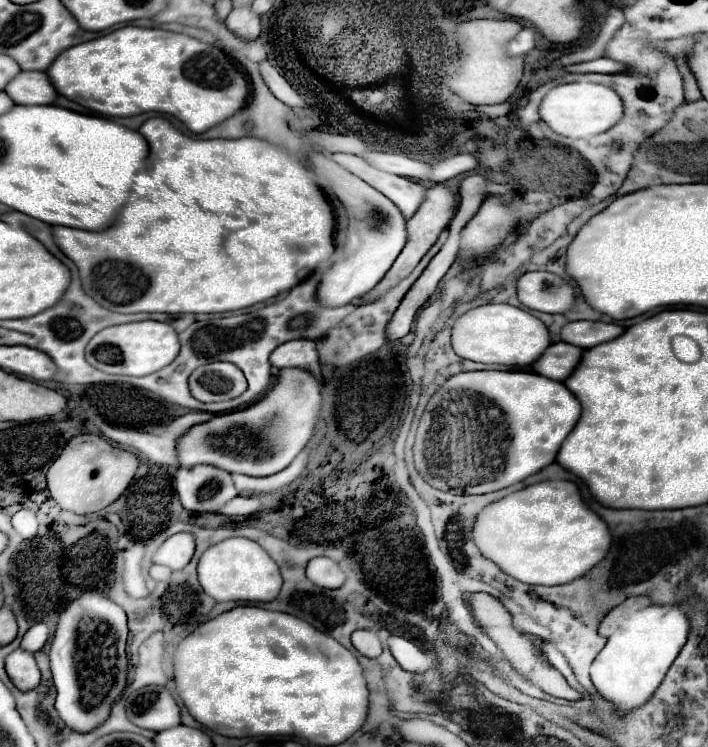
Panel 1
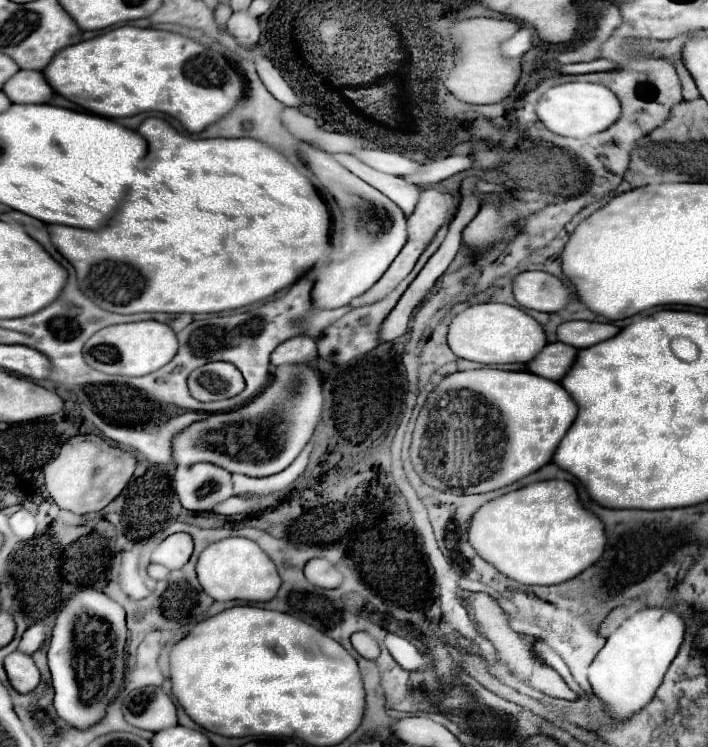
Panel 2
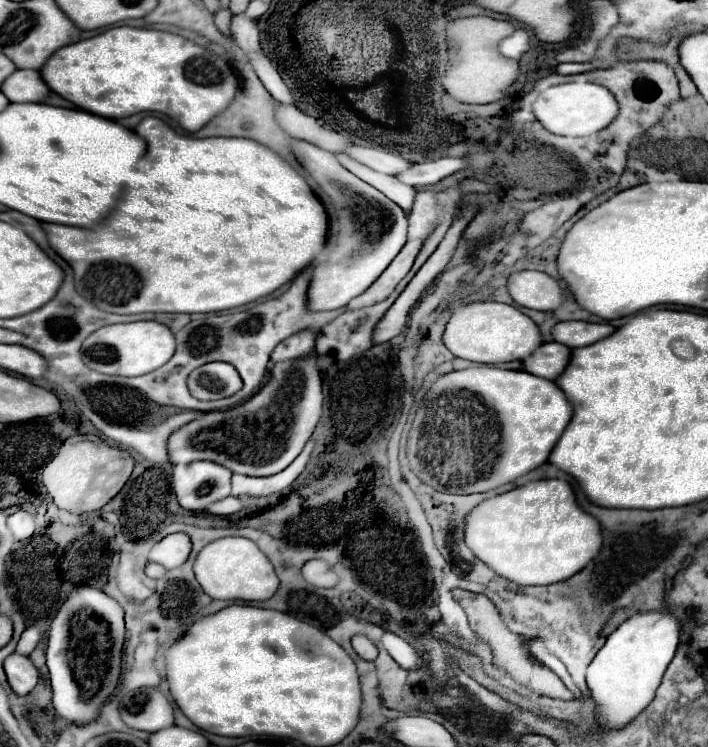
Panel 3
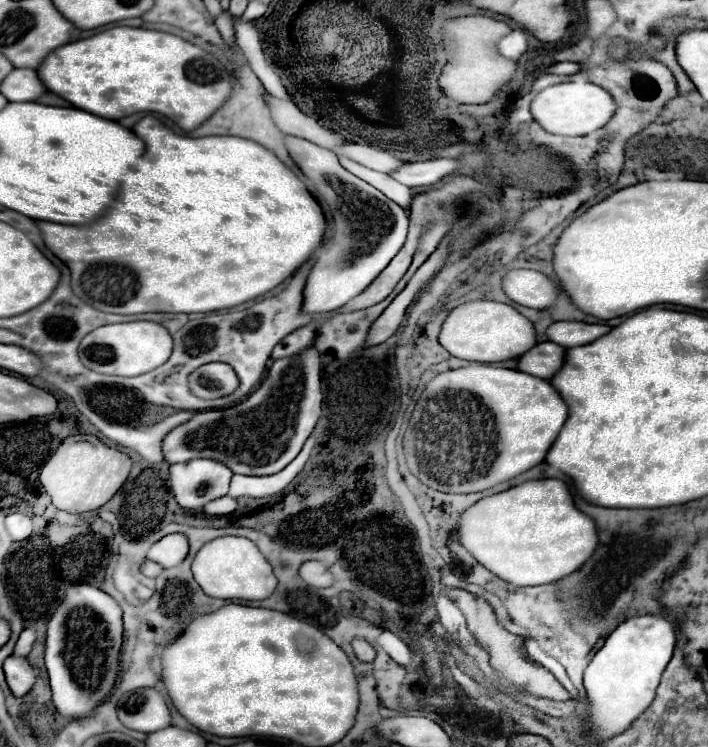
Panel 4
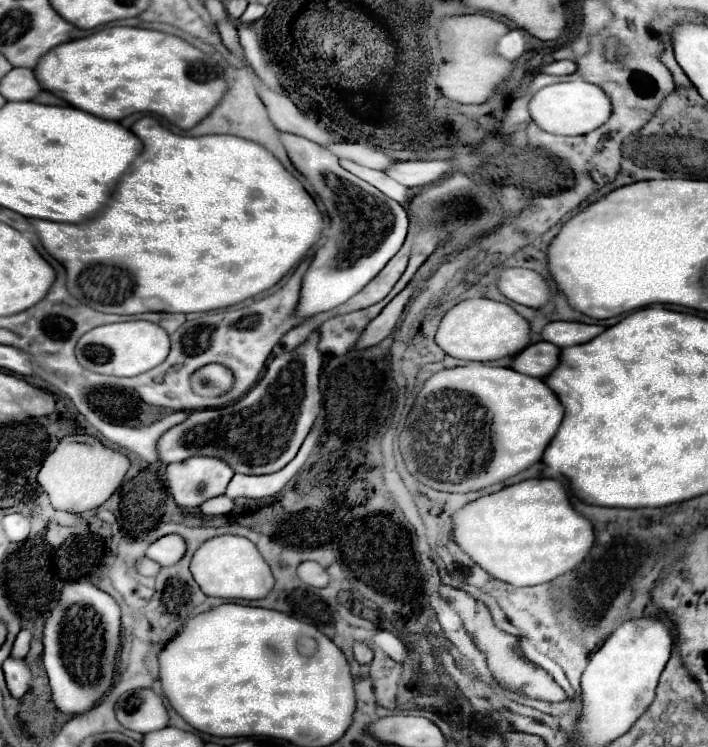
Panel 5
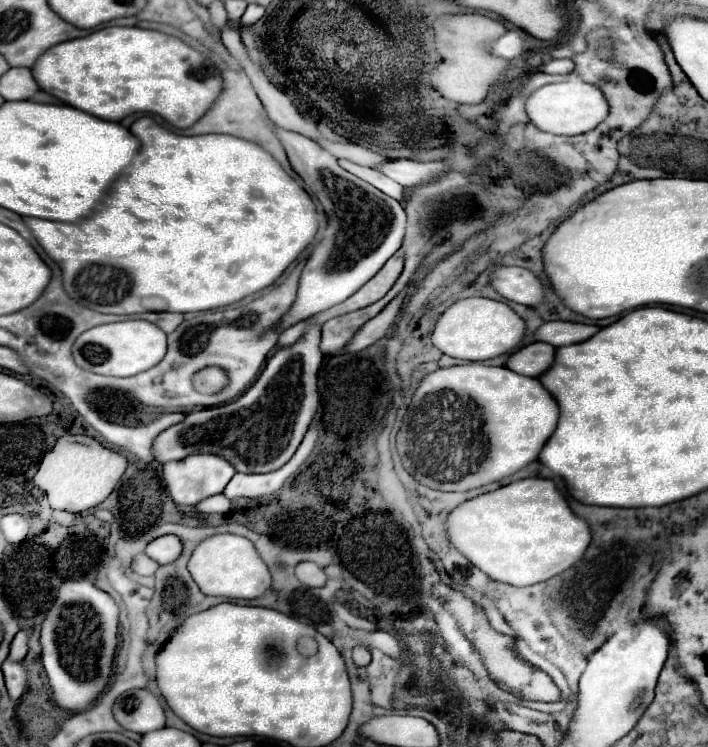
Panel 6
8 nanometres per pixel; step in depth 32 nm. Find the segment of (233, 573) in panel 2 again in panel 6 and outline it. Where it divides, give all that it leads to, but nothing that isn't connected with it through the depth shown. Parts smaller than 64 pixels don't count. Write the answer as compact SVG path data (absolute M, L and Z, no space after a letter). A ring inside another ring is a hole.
M214 534L202 540L188 560L188 572L196 580L198 588L208 596L252 600L270 588L268 566L258 556L254 544L248 538L236 534Z

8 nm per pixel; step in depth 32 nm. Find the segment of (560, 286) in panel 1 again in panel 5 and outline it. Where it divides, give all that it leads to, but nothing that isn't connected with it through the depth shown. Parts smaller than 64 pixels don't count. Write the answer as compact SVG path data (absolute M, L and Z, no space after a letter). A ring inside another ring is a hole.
M504 268L496 286L508 300L530 308L540 308L550 300L550 288L546 280L534 270Z

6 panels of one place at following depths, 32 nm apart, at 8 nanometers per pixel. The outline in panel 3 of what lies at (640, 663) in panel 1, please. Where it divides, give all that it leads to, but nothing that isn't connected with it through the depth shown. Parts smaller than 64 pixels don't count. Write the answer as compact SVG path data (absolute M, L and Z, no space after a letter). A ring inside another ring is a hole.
M638 612L624 620L588 666L586 686L596 704L596 720L606 730L630 724L652 700L680 642L680 622L670 612Z

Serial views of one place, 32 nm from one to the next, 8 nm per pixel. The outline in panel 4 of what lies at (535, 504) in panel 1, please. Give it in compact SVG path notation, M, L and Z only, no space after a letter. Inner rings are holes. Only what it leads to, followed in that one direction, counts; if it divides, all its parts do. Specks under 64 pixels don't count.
M528 480L478 500L460 514L458 536L476 562L514 586L556 582L580 568L596 548L596 524L574 506L562 480Z

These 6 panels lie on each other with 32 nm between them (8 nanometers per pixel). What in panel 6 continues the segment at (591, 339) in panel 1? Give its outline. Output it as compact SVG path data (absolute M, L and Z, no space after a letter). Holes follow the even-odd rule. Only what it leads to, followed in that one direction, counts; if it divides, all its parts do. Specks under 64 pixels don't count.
M544 322L538 330L536 330L536 340L538 342L546 342L552 346L568 346L568 344L576 344L576 342L584 342L590 336L594 336L594 332L598 330L598 326L590 326L590 324L576 324L576 322Z

